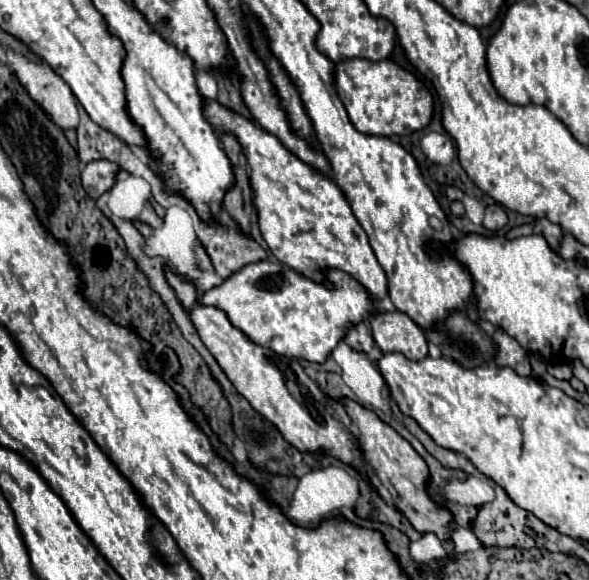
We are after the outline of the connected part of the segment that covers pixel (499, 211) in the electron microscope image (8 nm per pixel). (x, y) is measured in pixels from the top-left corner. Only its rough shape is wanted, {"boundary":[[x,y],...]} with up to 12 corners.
{"boundary":[[488,205],[484,227],[500,231],[508,217],[500,205]]}

